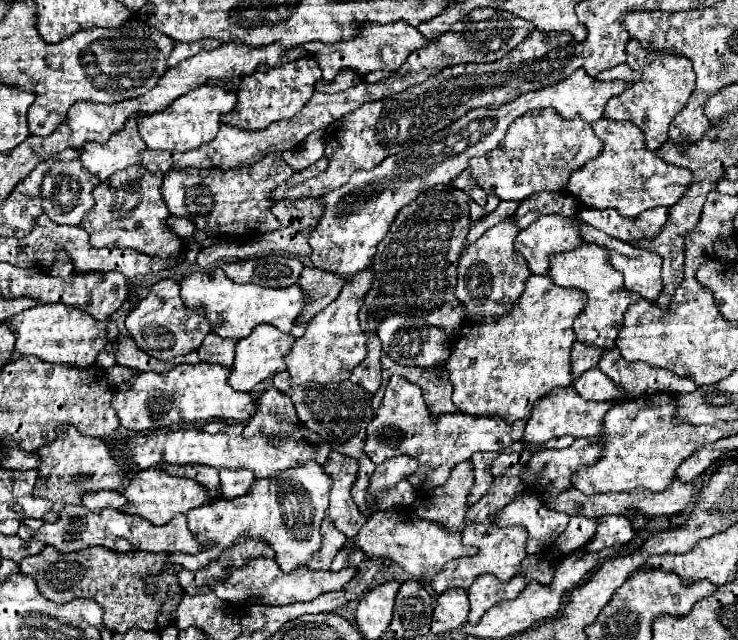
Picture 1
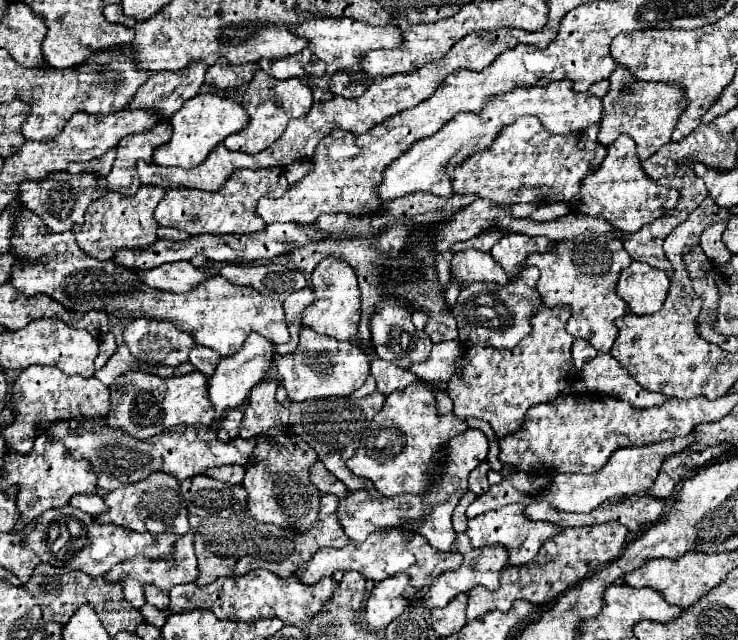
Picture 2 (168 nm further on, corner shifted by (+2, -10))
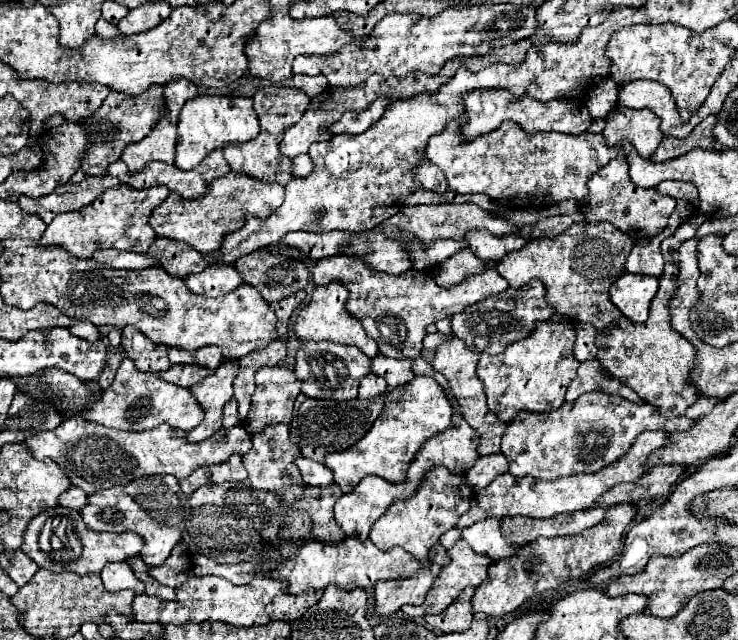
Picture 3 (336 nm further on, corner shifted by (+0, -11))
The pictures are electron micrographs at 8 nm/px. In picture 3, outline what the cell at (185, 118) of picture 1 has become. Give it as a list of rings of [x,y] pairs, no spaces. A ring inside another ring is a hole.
[[[198,95],[188,99],[178,119],[178,145],[174,165],[182,171],[190,171],[202,163],[216,147],[230,143],[244,143],[260,133],[258,117],[252,109],[250,97],[224,97],[224,95]]]

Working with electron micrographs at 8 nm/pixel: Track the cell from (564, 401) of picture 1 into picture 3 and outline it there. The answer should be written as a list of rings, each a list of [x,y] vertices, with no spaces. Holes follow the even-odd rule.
[[[586,393],[580,395],[574,403],[564,403],[558,411],[550,415],[534,415],[522,411],[514,423],[508,423],[506,435],[502,439],[502,455],[510,463],[510,475],[514,477],[534,477],[534,479],[558,479],[558,477],[568,477],[576,473],[598,473],[606,465],[614,463],[622,455],[628,453],[632,447],[634,439],[642,431],[666,431],[666,433],[676,433],[676,431],[688,431],[690,427],[696,425],[696,419],[690,417],[674,417],[668,419],[664,417],[654,405],[642,403],[630,403],[628,399],[622,399],[618,395],[608,395],[608,393]]]

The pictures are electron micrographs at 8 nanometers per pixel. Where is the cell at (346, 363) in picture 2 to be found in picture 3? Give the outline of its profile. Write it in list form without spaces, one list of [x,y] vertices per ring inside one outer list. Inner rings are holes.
[[[302,341],[296,353],[294,373],[302,381],[302,393],[314,399],[356,399],[360,379],[370,373],[372,359],[360,349],[334,341]]]

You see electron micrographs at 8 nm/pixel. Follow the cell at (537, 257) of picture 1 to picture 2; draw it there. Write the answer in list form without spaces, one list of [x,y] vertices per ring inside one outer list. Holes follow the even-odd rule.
[[[506,234],[494,244],[490,254],[506,270],[506,274],[514,274],[520,268],[520,264],[528,258],[528,254],[546,252],[548,248],[550,244],[548,244],[548,238],[544,236]]]

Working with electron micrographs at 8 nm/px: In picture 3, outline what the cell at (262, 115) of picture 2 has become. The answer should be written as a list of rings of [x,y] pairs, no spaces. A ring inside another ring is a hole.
[[[262,87],[254,93],[254,111],[260,119],[260,133],[256,139],[250,139],[246,143],[230,143],[230,147],[224,147],[224,159],[236,173],[248,173],[256,179],[266,181],[278,181],[282,185],[288,185],[292,181],[292,161],[284,159],[278,151],[280,139],[284,137],[284,129],[298,123],[304,111],[310,105],[310,97],[302,93],[302,89],[294,87]]]

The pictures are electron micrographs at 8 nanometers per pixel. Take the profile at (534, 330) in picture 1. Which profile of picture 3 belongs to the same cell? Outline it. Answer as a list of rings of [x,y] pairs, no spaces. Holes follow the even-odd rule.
[[[554,315],[550,321],[540,321],[528,339],[510,345],[498,355],[480,355],[476,369],[478,379],[484,383],[486,403],[492,413],[504,423],[516,419],[520,411],[532,413],[552,413],[564,403],[568,385],[572,383],[578,361],[574,359],[572,347],[576,341],[576,331],[566,315]]]

